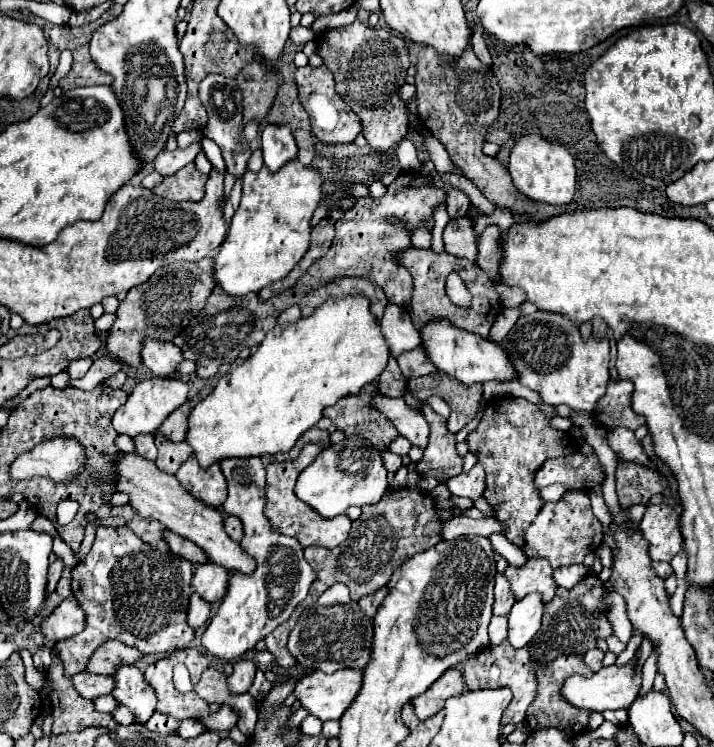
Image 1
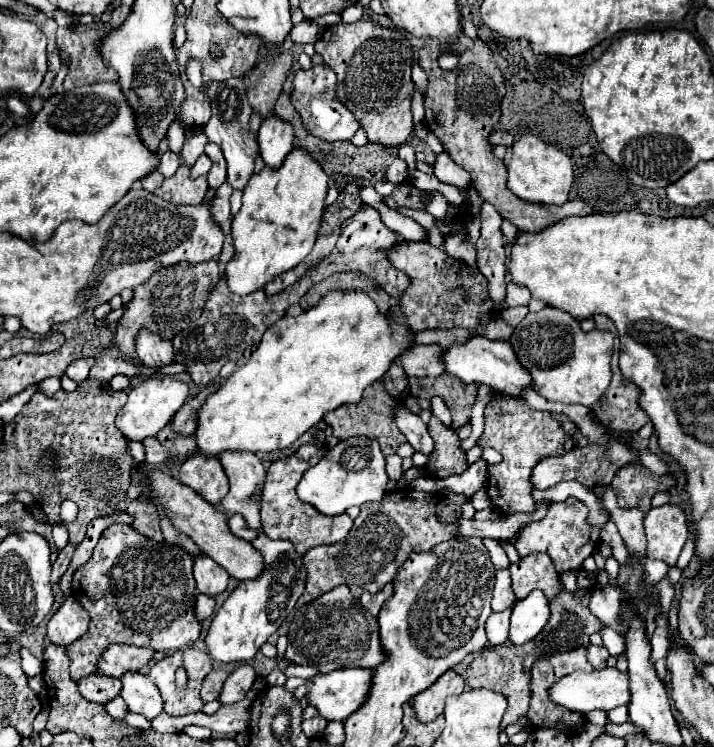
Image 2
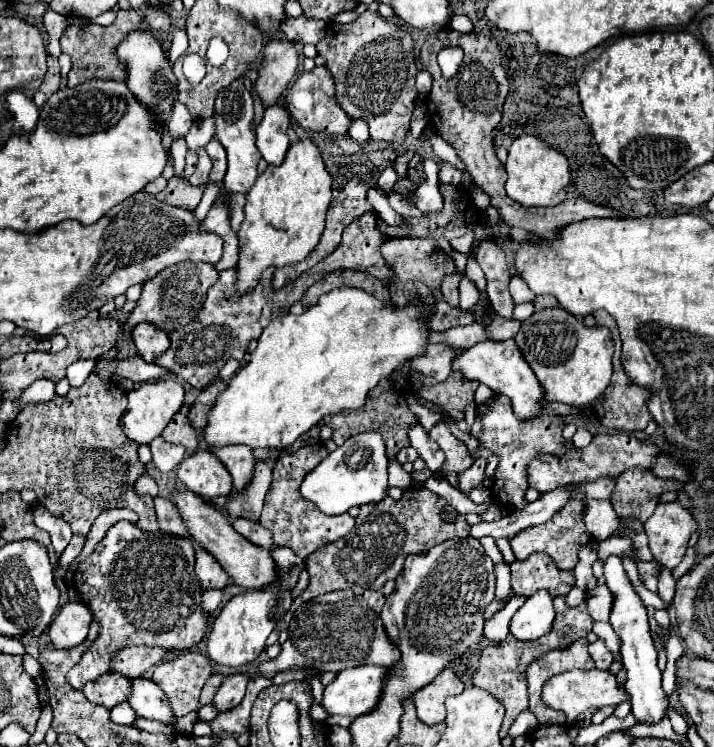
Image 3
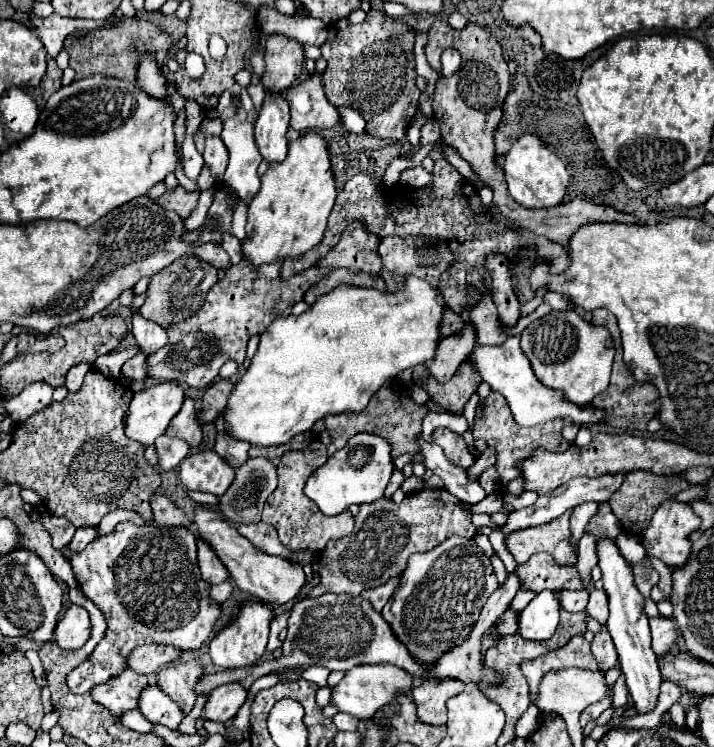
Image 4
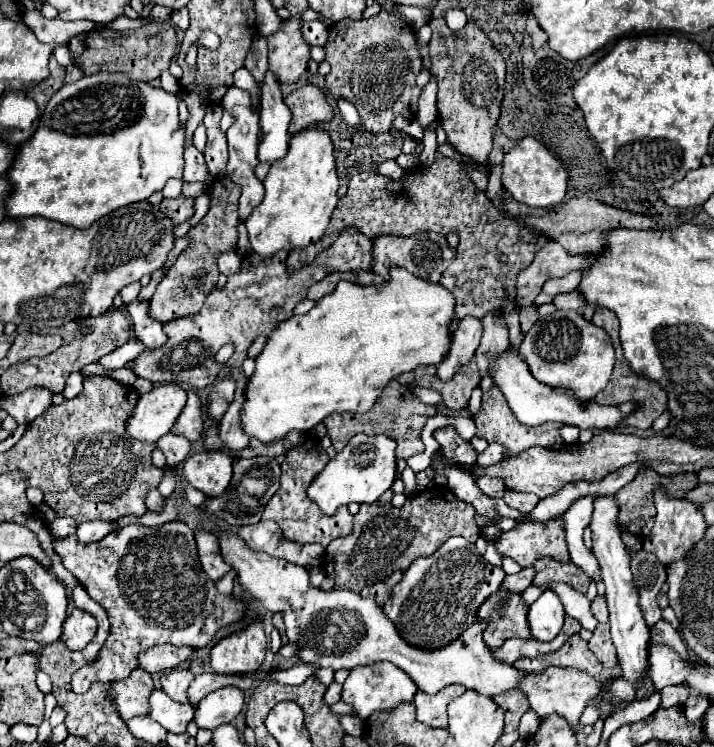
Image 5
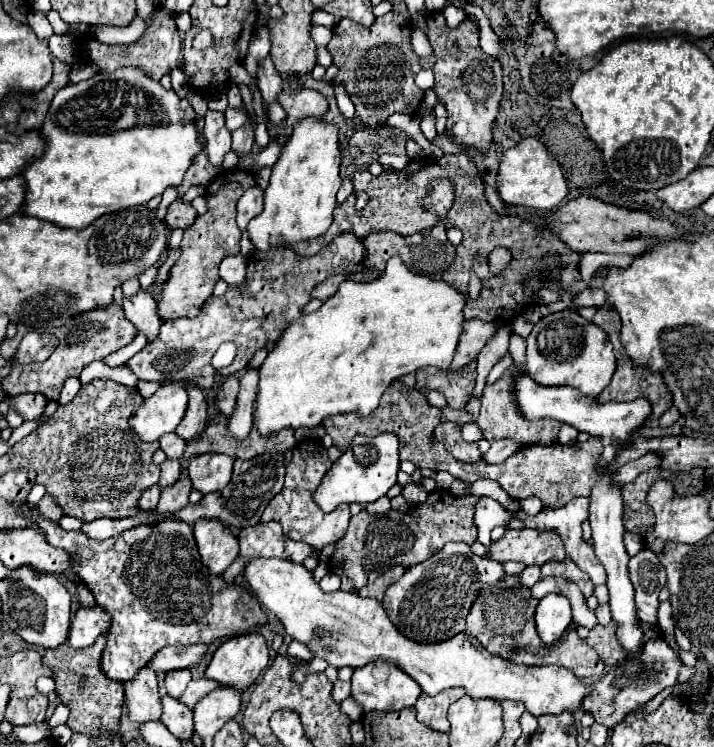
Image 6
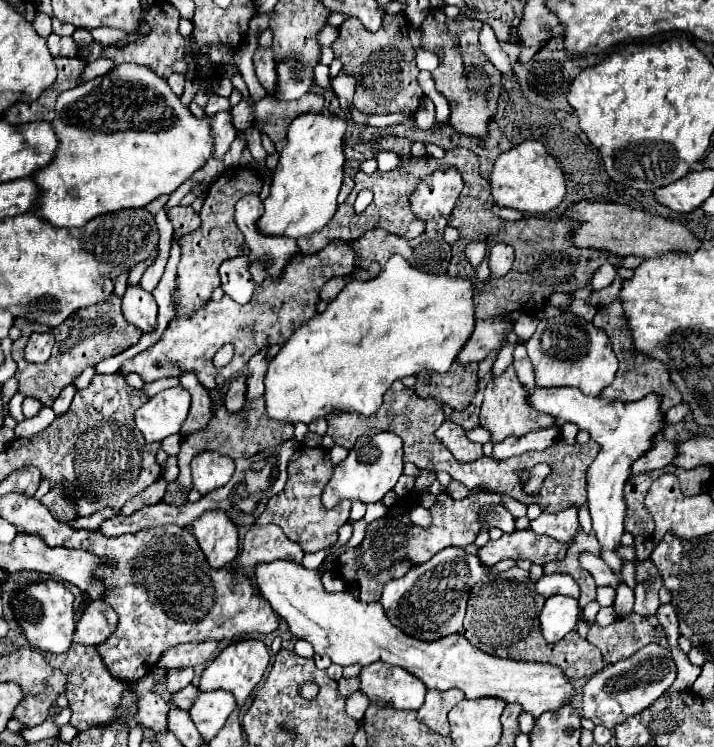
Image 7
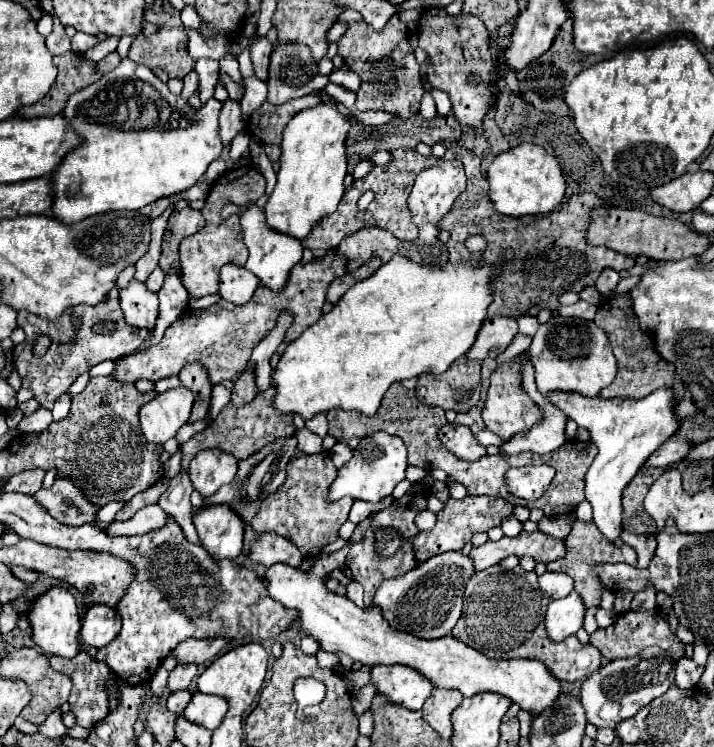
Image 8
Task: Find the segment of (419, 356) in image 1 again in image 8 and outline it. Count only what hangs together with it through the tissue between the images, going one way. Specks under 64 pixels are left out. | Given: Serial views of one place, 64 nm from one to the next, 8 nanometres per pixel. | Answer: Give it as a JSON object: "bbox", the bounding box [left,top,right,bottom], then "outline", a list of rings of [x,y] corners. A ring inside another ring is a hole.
{"bbox":[466,316,518,360],"outline":[[[494,316],[486,318],[482,328],[478,330],[474,346],[468,350],[466,360],[486,360],[496,358],[504,348],[512,342],[512,338],[518,334],[518,322],[516,318],[508,316]]]}

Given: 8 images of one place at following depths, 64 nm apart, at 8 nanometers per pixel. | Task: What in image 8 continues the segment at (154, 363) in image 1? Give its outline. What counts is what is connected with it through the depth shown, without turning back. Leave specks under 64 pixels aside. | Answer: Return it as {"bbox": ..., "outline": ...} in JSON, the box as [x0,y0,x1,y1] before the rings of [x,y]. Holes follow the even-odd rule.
{"bbox":[120,280,158,330],"outline":[[[132,280],[128,288],[120,290],[120,306],[126,324],[152,330],[158,316],[158,296],[150,292],[142,282]]]}

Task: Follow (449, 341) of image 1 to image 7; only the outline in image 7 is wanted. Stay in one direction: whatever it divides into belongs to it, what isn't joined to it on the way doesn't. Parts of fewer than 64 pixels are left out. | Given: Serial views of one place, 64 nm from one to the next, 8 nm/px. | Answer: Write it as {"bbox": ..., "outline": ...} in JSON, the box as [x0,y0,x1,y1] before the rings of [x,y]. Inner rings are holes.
{"bbox":[528,388,664,618],"outline":[[[534,388],[528,390],[528,404],[536,412],[544,412],[554,416],[560,422],[572,422],[580,430],[590,432],[592,440],[600,444],[600,452],[596,460],[588,468],[588,508],[592,516],[592,526],[596,538],[602,546],[600,558],[610,566],[616,578],[620,578],[620,570],[624,560],[618,554],[620,538],[624,534],[624,482],[630,478],[632,460],[640,458],[652,446],[654,434],[662,430],[664,414],[660,414],[660,396],[644,396],[636,402],[620,402],[620,400],[604,400],[584,396],[578,388]],[[618,582],[616,586],[616,598],[614,598],[614,610],[618,618],[626,618],[628,614],[632,614],[632,606],[634,606],[634,592],[628,584]]]}

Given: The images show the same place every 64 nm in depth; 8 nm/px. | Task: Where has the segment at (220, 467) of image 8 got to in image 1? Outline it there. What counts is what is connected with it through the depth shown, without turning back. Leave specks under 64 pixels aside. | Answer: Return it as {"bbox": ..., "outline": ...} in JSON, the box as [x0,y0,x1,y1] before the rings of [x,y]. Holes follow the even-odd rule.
{"bbox":[176,456,226,508],"outline":[[[192,456],[184,462],[184,466],[180,466],[176,478],[182,488],[188,490],[188,494],[208,506],[220,508],[226,500],[226,480],[218,464],[212,464],[212,468],[204,470],[196,464],[196,458]]]}

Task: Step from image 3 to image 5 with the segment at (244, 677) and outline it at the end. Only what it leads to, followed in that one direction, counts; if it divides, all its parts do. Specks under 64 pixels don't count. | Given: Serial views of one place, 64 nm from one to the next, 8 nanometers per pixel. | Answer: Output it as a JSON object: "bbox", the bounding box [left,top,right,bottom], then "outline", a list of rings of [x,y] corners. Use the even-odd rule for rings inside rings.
{"bbox":[194,686,244,730],"outline":[[[226,686],[204,696],[196,708],[194,722],[198,728],[214,730],[220,724],[232,722],[244,706],[244,692],[236,686]]]}

